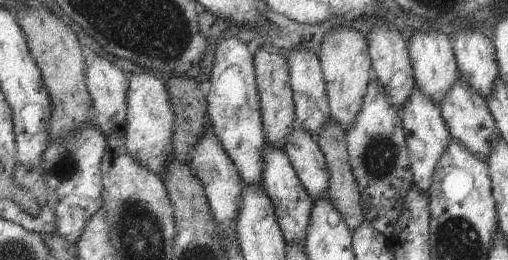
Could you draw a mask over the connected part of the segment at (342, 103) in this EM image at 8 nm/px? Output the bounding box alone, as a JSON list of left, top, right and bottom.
[319,23,369,129]

